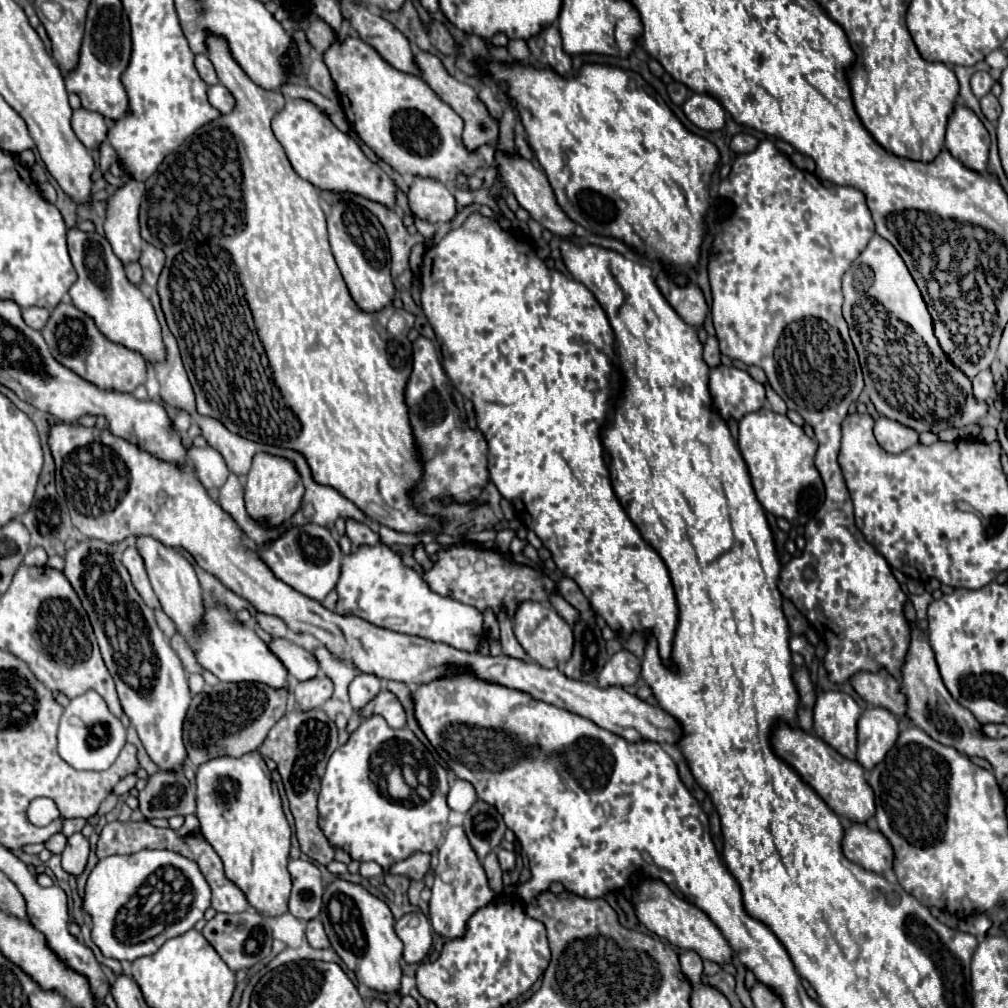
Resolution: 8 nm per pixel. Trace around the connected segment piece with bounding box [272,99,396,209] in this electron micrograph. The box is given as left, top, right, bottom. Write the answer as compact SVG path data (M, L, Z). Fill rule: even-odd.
M288 99L286 107L274 115L272 131L282 143L294 171L314 187L330 191L350 191L394 209L394 181L364 155L364 151L350 135L336 129L328 115L322 113L314 103L306 99Z

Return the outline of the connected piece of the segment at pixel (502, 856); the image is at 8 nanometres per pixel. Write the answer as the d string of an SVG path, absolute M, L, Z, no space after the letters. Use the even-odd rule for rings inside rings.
M500 849L500 851L498 851L498 859L500 859L500 867L502 867L504 871L508 871L508 873L516 867L516 855L514 855L512 851Z

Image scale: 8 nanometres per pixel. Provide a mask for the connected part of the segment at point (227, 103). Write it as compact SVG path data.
M212 85L210 89L208 89L208 99L210 99L210 103L220 111L220 113L230 113L232 109L234 109L234 105L236 105L236 101L234 101L234 95L224 87L224 85Z

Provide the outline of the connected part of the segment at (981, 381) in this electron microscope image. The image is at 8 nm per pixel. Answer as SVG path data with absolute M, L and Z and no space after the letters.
M986 369L982 373L978 373L974 379L972 379L972 385L974 385L974 397L980 399L980 401L986 401L992 387L994 387L994 381L992 381L992 371Z

